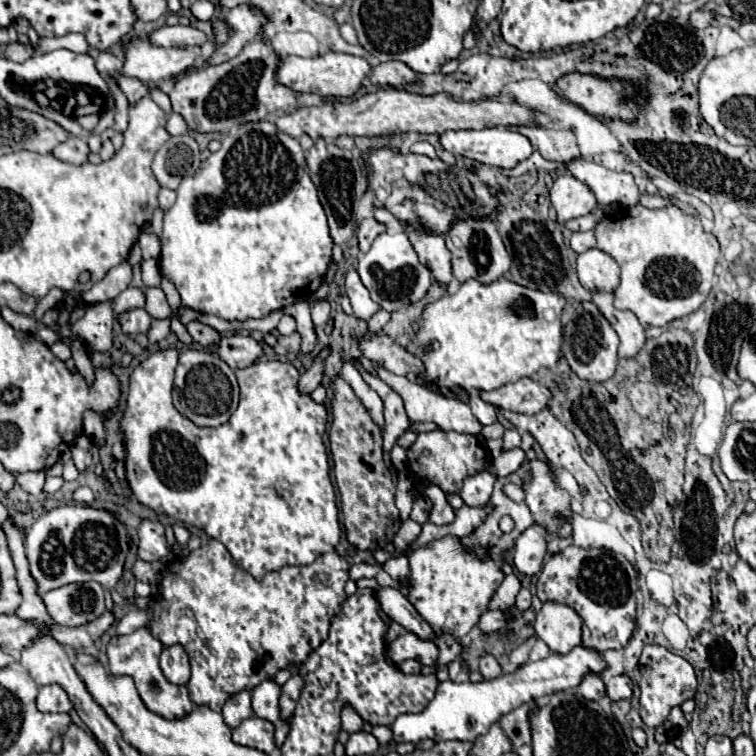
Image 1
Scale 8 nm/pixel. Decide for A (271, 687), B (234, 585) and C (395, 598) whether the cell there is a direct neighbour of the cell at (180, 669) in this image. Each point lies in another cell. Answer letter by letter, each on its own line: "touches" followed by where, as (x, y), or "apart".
A: apart
B: touches (188, 658)
C: apart

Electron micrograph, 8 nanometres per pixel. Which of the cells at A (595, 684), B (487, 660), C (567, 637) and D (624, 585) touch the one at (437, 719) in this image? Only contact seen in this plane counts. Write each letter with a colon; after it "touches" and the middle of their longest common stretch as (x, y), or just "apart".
A: touches (584, 676)
B: touches (493, 678)
C: touches (568, 651)
D: touches (590, 648)

